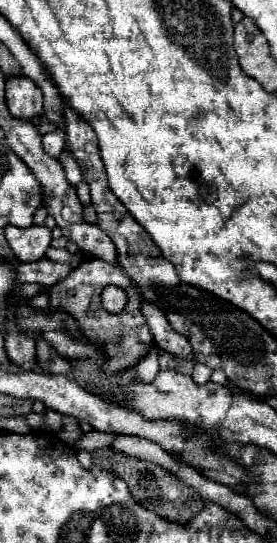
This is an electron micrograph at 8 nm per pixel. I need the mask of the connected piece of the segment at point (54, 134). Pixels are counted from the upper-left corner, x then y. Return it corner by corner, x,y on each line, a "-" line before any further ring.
56,129
56,131
50,131
42,137
42,147
44,151
50,155
50,157
58,157
64,149
64,133
62,129

